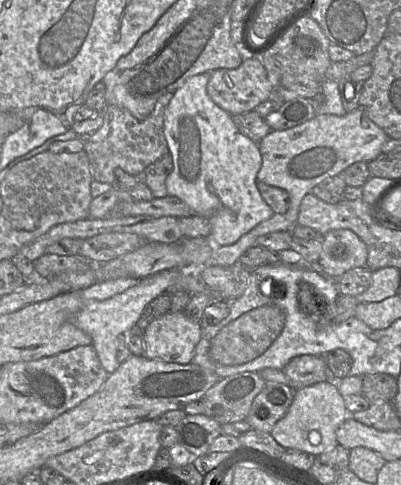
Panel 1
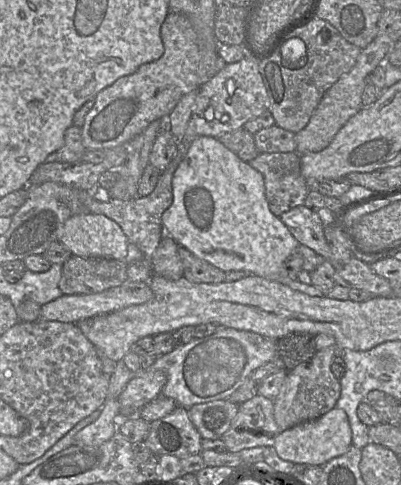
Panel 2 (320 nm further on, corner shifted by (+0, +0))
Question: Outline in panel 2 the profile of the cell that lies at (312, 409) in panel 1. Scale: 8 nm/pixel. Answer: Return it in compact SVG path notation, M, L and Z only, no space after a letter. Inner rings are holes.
M338 407L321 417L300 423L292 428L279 432L274 449L277 455L294 464L324 466L328 461L346 453L352 446L352 431L346 412Z

